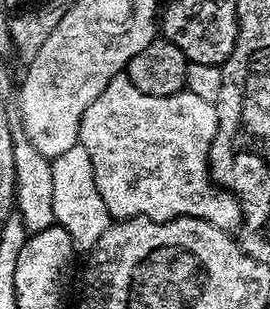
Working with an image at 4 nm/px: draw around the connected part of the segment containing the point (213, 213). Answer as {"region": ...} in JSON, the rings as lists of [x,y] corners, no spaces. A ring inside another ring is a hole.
{"region":[[[125,74],[113,76],[108,82],[108,86],[104,86],[100,98],[96,98],[96,102],[92,102],[92,106],[88,106],[88,110],[84,110],[84,118],[80,122],[80,134],[78,135],[78,143],[82,144],[83,148],[87,150],[92,160],[92,172],[95,174],[96,188],[100,192],[100,197],[104,200],[111,218],[120,221],[131,220],[134,216],[147,216],[150,220],[163,221],[174,220],[177,216],[191,216],[192,218],[212,222],[212,226],[233,233],[242,223],[242,207],[238,205],[238,200],[233,192],[219,188],[210,177],[210,147],[216,138],[217,125],[218,110],[216,105],[212,102],[204,102],[204,98],[200,98],[197,94],[185,90],[167,96],[144,94],[144,90],[136,90],[136,86],[132,86],[132,82]]]}

